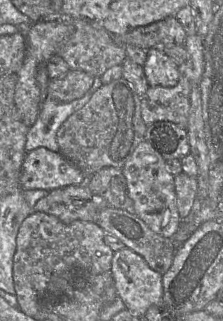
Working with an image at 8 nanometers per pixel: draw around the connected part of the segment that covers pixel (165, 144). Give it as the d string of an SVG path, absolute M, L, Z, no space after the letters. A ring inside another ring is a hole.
M155 122L147 126L144 140L148 141L167 162L190 154L188 131L171 122Z

